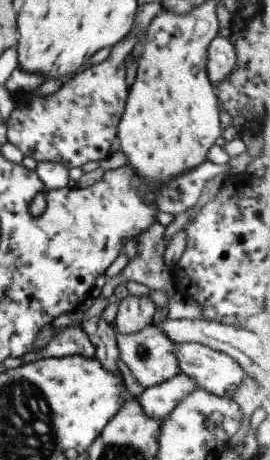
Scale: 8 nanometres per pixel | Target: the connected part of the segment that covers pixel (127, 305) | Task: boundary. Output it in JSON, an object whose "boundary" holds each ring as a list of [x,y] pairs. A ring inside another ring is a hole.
{"boundary":[[[127,294],[120,299],[115,311],[114,324],[120,334],[137,334],[144,326],[149,326],[153,318],[155,304],[150,298]]]}

